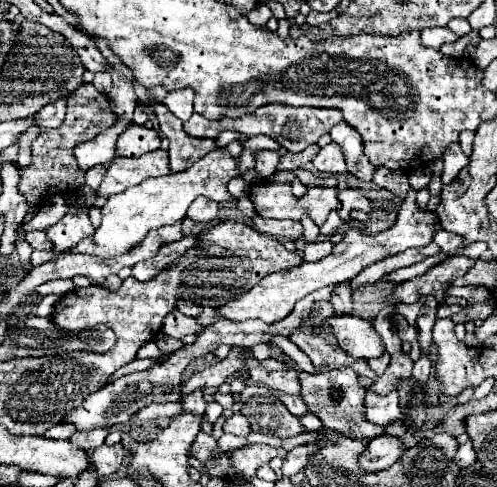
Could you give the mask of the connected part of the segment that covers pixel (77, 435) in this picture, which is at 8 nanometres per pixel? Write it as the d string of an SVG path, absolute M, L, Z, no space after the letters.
M94 428L94 430L86 430L86 432L76 431L69 440L78 448L94 450L96 446L104 444L106 434L108 434L108 428Z

